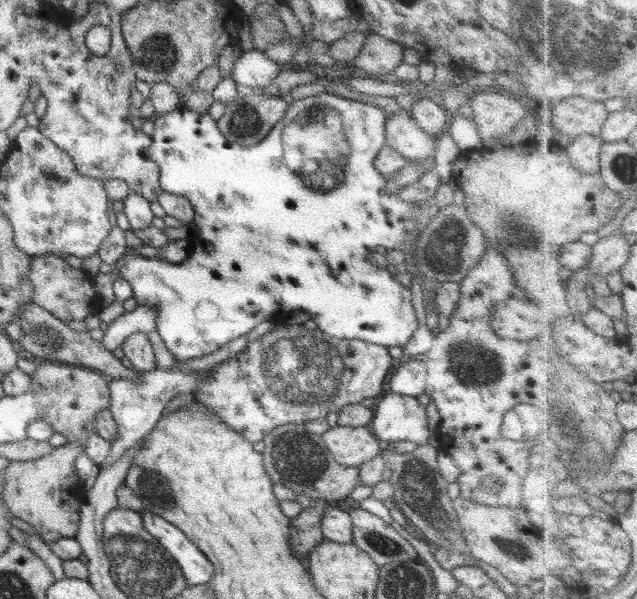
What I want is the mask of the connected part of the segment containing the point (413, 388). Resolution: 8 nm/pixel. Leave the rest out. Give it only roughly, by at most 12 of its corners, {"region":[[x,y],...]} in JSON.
{"region":[[422,360],[396,365],[390,391],[410,397],[425,393]]}

